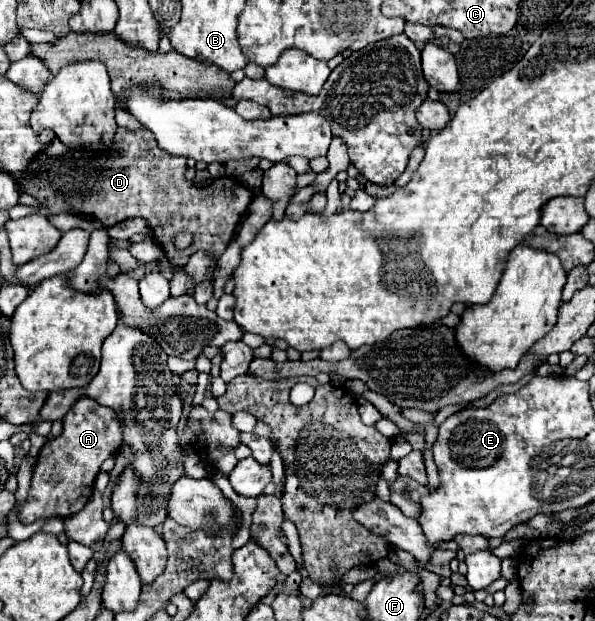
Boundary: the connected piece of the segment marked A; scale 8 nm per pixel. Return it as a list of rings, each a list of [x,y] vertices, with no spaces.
[[[92,398],[76,400],[62,418],[62,424],[62,434],[48,440],[38,454],[30,494],[18,514],[22,524],[30,524],[40,518],[68,518],[78,514],[92,496],[94,478],[100,472],[102,462],[114,456],[122,446],[122,424],[116,418],[116,412],[100,406]]]

